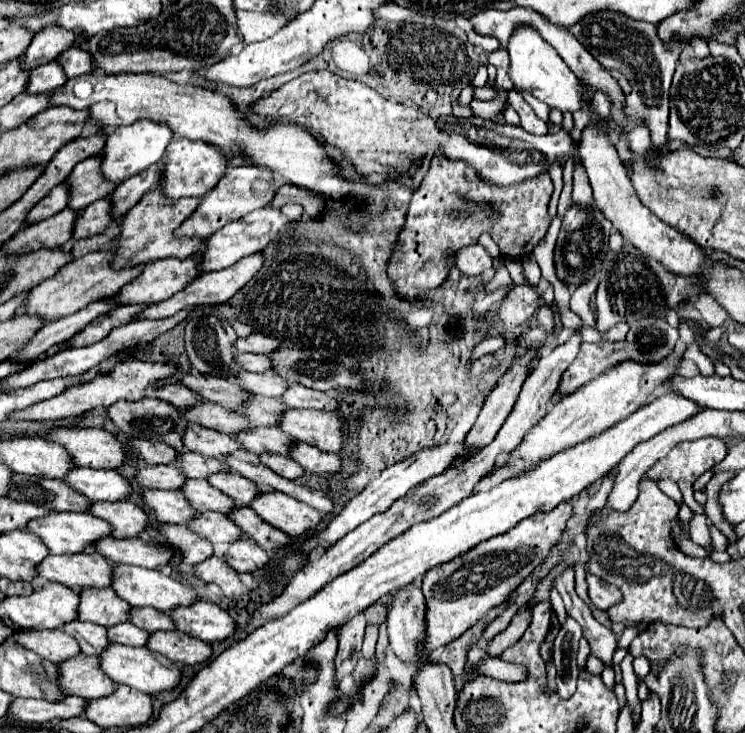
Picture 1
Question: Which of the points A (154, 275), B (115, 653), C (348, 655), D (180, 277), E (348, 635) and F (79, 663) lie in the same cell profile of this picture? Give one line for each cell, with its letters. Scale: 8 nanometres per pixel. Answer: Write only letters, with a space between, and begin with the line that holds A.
A D
B
C E
F

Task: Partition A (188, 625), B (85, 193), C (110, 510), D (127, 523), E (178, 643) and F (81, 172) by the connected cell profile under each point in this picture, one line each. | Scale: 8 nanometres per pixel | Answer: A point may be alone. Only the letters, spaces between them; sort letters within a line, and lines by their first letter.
A
B F
C D
E

